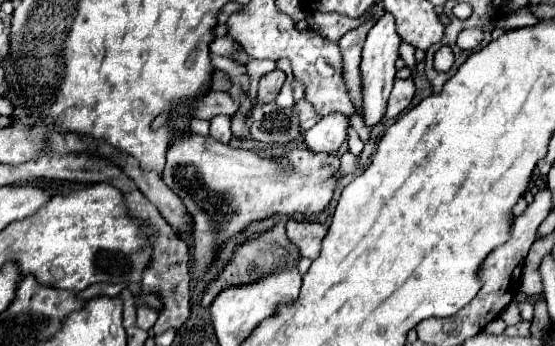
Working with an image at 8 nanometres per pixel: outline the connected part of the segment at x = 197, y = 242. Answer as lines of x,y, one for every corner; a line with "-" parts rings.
188,133
174,141
168,149
168,161
162,173
162,181
182,199
194,221
194,279
202,279
218,249
244,231
250,223
268,219
272,215
282,217
306,217
322,213
334,197
338,185
336,173
340,169
339,157
328,153
310,153
308,149
290,149
278,159
262,157
250,149
224,145
212,137

